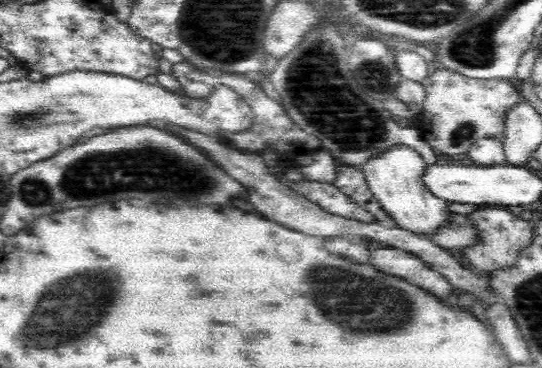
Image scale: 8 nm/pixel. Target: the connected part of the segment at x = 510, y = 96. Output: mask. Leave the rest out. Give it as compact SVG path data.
M437 70L421 80L426 89L422 104L422 124L418 126L420 136L428 142L435 152L442 157L450 154L464 154L476 141L491 139L504 142L505 112L515 104L521 103L524 97L518 94L510 79L490 79L465 77L449 70Z

